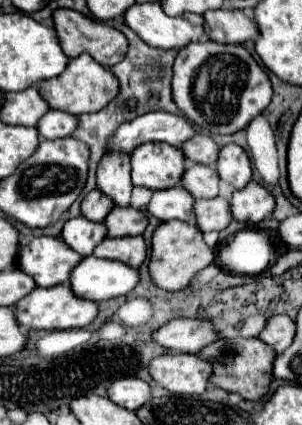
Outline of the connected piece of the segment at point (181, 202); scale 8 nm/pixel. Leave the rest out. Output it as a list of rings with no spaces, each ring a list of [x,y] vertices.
[[[176,185],[172,189],[154,191],[148,213],[158,217],[160,221],[196,221],[194,217],[194,197],[190,191],[186,191],[182,185]]]

